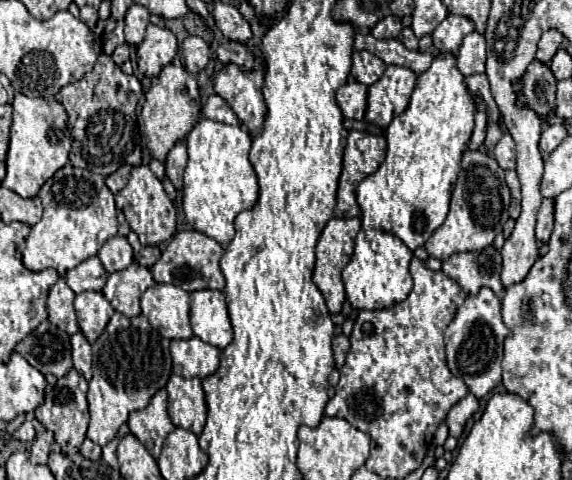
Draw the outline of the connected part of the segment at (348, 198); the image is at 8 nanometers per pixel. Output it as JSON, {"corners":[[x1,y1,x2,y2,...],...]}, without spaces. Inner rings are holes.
{"corners":[[350,131,344,149,342,175,338,181,338,203,336,217,360,217,360,207,356,203,358,183,374,173,386,157,384,137,370,135,366,131]]}

